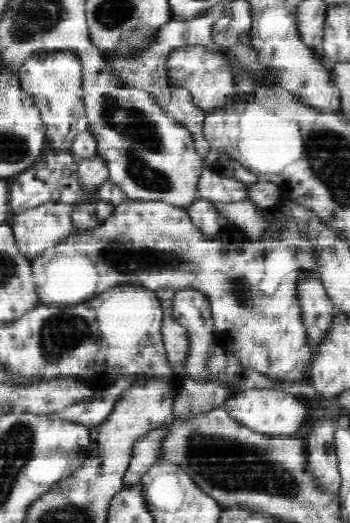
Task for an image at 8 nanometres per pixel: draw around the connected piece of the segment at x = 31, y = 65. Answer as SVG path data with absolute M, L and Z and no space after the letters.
M60 49L46 52L39 50L17 67L22 90L31 94L43 119L48 152L69 151L80 132L88 129L88 118L83 100L83 65L76 54Z

